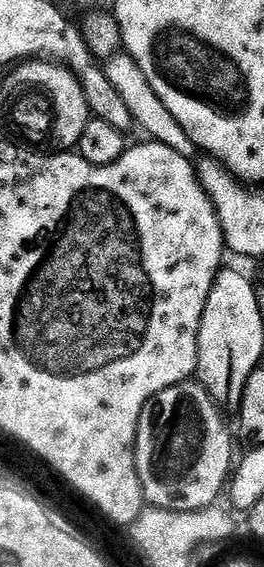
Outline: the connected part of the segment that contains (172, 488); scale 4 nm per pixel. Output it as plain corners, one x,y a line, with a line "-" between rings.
192,379
170,387
148,400
136,428
136,470
142,483
145,502
151,508
193,513
199,509
211,509
219,502
216,500
223,489
225,492
234,469
232,437
223,419
221,410
217,409
208,392

